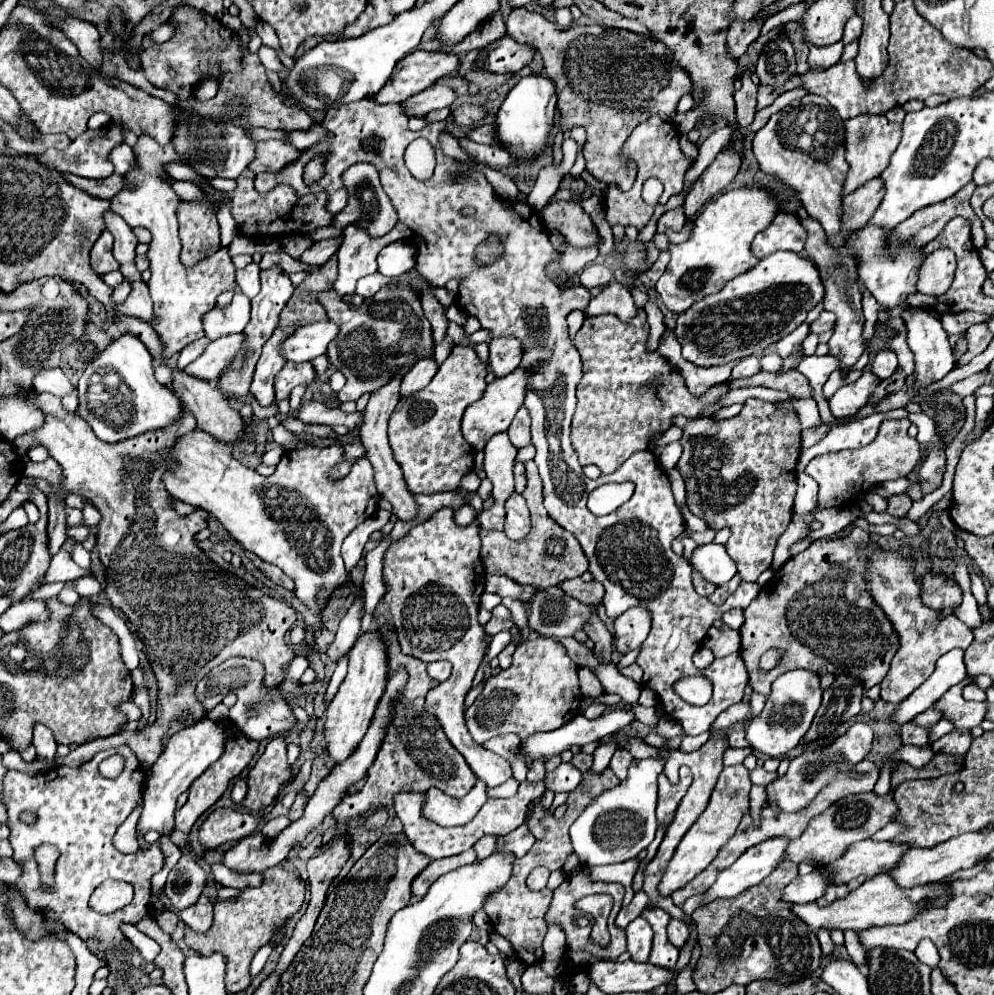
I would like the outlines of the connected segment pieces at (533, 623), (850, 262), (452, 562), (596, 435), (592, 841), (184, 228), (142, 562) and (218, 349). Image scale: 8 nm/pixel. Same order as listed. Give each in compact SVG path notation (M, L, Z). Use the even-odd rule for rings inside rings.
M561 587L537 589L533 603L529 603L529 629L541 637L563 639L573 637L591 619L593 609L577 603L571 595L565 595Z
M811 217L803 219L803 227L807 229L807 235L809 235L805 257L809 257L821 271L823 285L827 291L827 295L823 299L823 307L825 307L825 311L831 311L837 315L833 337L829 339L829 355L837 357L841 361L839 369L847 371L851 365L857 363L857 359L865 351L865 343L863 343L865 315L863 315L863 307L861 307L861 285L859 285L859 275L857 275L857 263L851 255L843 253L841 249L833 249L827 243L827 235L815 219L811 219Z
M441 507L437 515L431 515L425 523L411 527L403 539L387 547L383 557L387 593L383 599L393 615L403 653L439 653L441 659L453 663L449 683L439 683L425 697L425 711L441 723L447 739L465 757L471 771L485 781L487 787L499 787L513 777L511 763L477 745L463 719L465 695L471 689L471 681L487 649L483 643L485 631L477 621L479 597L485 591L485 567L481 563L479 549L479 525L473 523L457 527L453 523L453 509Z
M641 309L639 315L623 323L617 319L617 315L597 315L597 317L587 317L583 327L575 335L575 347L581 353L583 359L583 379L577 385L577 411L573 416L571 428L571 440L573 448L579 453L579 463L581 465L597 465L601 473L613 473L619 469L625 459L639 451L647 449L649 439L653 433L663 433L669 427L673 427L673 417L675 415L685 415L685 417L701 417L703 409L709 407L711 403L717 403L723 395L729 391L729 383L717 383L709 387L703 395L693 395L681 373L675 373L673 365L657 351L647 349L647 339L649 339L649 325L645 321L645 311Z
M667 747L663 749L661 759L641 759L633 761L629 767L629 775L625 781L621 781L615 789L609 789L601 793L597 799L593 799L587 809L579 815L579 819L571 825L571 843L575 853L579 855L579 861L587 867L593 865L611 865L611 863L623 863L627 859L633 859L641 849L647 849L649 843L655 837L657 821L655 821L655 805L657 805L657 775L663 771L663 757Z
M181 201L177 215L182 244L180 259L186 267L193 267L199 259L209 257L219 249L217 211L203 201Z
M51 393L37 395L37 407L45 413L45 425L37 431L27 435L19 435L13 441L15 451L23 457L25 451L33 445L43 445L49 449L49 455L63 467L63 489L65 493L77 493L89 499L101 511L101 523L97 533L97 551L99 559L105 567L105 595L111 605L127 615L131 625L137 631L137 637L143 643L143 653L149 659L149 665L155 673L159 693L157 693L157 719L145 731L122 731L106 738L97 738L71 751L63 765L79 767L89 761L96 753L102 750L119 747L127 743L134 753L137 753L139 763L143 769L149 769L165 747L165 735L171 729L171 723L179 723L183 713L187 715L185 727L201 721L207 711L195 699L195 685L201 681L201 675L207 675L211 665L219 665L221 659L227 657L249 657L257 659L265 667L265 687L275 687L281 683L281 669L293 657L293 649L285 641L285 633L295 623L295 609L281 599L265 595L259 587L247 587L239 575L231 571L223 571L217 567L199 547L195 539L197 531L207 527L207 511L195 509L191 515L179 515L173 509L175 497L165 491L163 475L169 469L175 469L177 463L171 459L171 451L183 435L195 429L193 415L183 409L183 415L177 423L173 423L165 431L151 431L143 433L133 439L125 439L119 443L105 443L93 435L93 429L87 421L83 421L77 413L67 413L61 407L61 399Z
M245 333L225 335L211 341L209 347L203 351L203 355L185 367L185 373L205 381L217 379L217 375L221 375L221 371L229 367L229 361L233 361L233 355L241 351L241 343L245 343Z

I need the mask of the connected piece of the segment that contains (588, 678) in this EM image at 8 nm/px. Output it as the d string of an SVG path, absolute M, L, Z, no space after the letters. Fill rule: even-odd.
M581 667L581 669L579 669L579 683L581 683L581 693L583 693L583 695L599 697L599 695L603 693L599 679L597 679L587 667Z

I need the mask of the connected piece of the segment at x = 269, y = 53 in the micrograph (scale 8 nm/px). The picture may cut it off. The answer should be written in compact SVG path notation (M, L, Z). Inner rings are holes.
M261 47L259 49L259 59L261 59L261 63L267 67L267 69L271 69L271 71L281 71L283 69L283 65L281 65L281 61L279 61L279 57L277 57L277 51L275 49L271 49L271 47Z

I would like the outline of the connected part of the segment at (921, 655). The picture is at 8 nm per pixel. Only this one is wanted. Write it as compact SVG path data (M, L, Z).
M905 547L901 553L891 553L891 551L873 553L869 571L865 575L873 591L873 597L883 607L887 617L893 621L901 641L901 647L891 661L891 669L881 681L881 697L891 703L899 703L907 695L911 695L913 689L917 689L933 673L935 661L941 655L945 655L955 647L967 649L973 641L971 629L965 627L955 615L941 617L941 611L933 611L921 603L919 587L913 579L913 567L907 561L907 557L909 557L909 547Z

